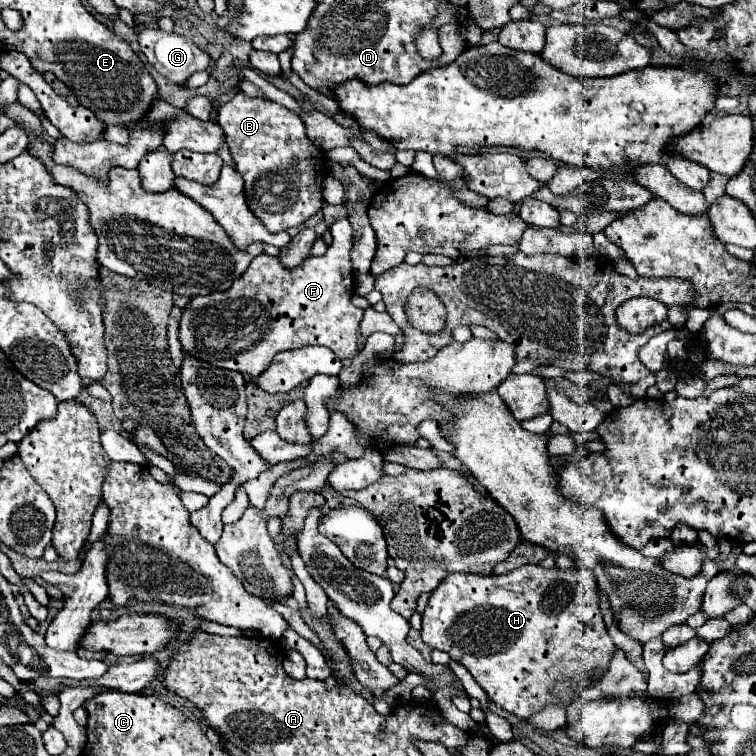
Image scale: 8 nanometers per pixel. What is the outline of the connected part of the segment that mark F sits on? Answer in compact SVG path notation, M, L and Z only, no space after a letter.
M349 215L337 219L331 225L331 235L333 243L327 247L325 255L309 257L295 269L283 267L277 257L259 255L251 261L249 269L231 285L231 289L191 299L181 315L179 325L179 339L183 349L211 365L239 371L245 379L259 377L259 373L263 373L267 365L271 365L277 353L303 345L325 345L339 359L355 359L363 351L363 347L359 345L359 323L363 317L363 309L356 307L351 301L355 277L349 259L353 249L353 229Z

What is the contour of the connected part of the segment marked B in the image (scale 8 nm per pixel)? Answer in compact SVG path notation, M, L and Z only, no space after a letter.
M237 93L217 113L237 171L245 181L247 205L267 231L279 233L297 227L321 209L321 183L327 175L327 157L307 137L299 113L271 99L247 97L245 93Z

